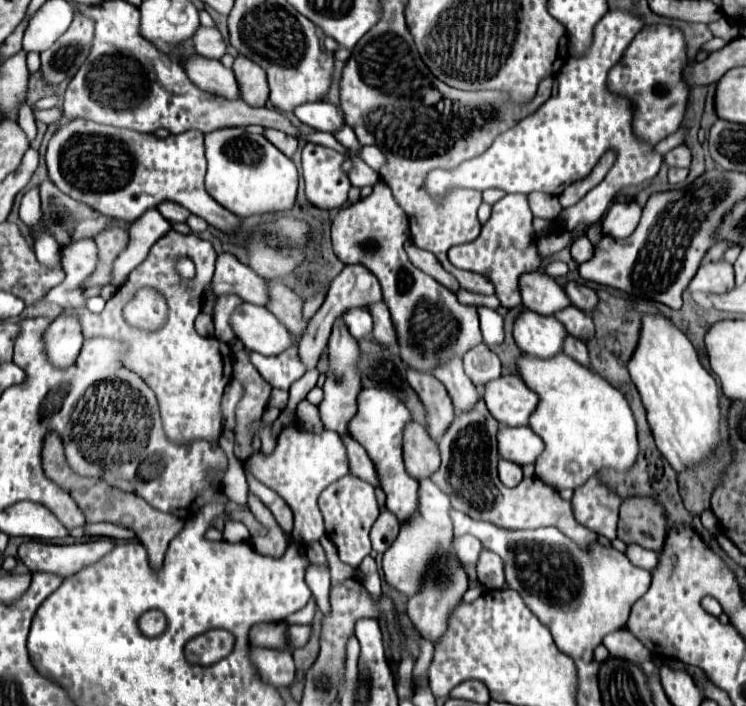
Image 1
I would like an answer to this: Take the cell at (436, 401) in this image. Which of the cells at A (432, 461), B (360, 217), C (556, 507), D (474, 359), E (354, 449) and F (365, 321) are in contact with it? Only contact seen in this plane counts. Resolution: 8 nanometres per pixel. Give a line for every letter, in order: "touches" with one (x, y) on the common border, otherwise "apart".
A: touches (428, 435)
B: touches (419, 371)
C: touches (449, 427)
D: apart
E: apart
F: apart

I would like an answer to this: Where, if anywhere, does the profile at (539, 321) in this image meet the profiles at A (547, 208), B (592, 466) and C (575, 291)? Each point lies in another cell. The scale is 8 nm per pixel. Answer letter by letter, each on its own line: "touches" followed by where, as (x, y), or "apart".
A: apart
B: touches (539, 356)
C: apart

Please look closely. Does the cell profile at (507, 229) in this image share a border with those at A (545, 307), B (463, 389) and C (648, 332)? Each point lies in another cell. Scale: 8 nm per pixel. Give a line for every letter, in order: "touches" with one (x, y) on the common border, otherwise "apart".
A: touches (518, 283)
B: apart
C: apart

